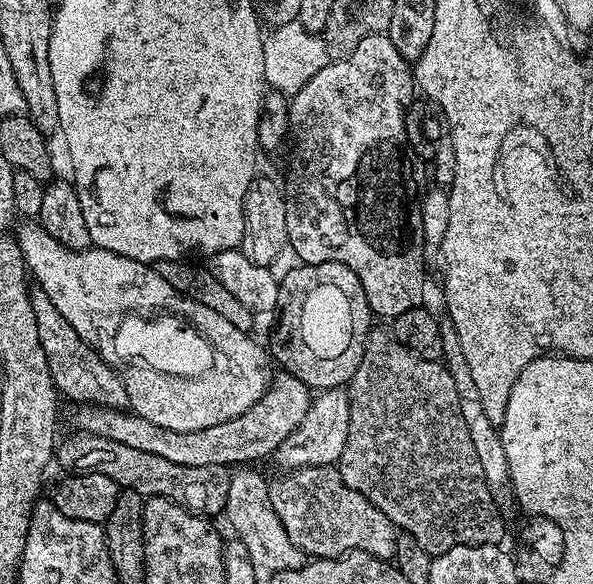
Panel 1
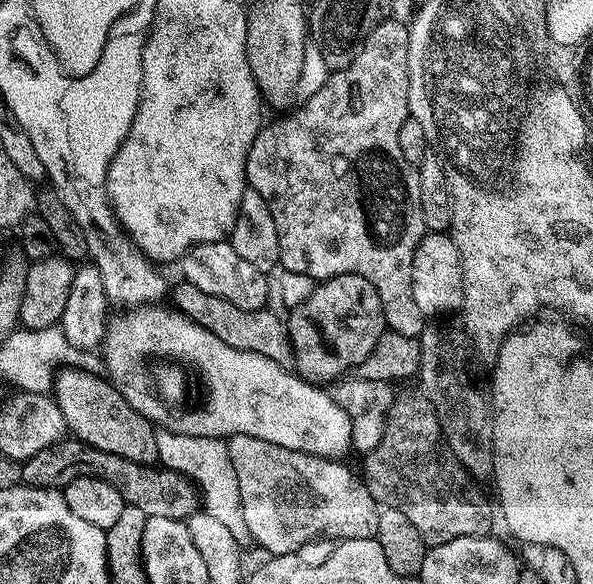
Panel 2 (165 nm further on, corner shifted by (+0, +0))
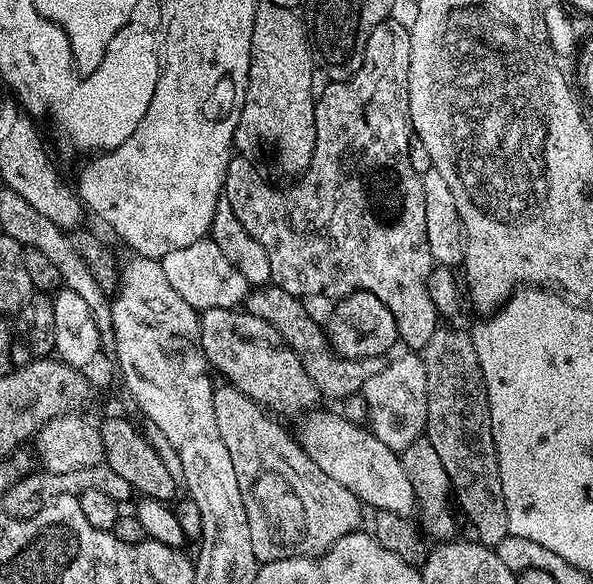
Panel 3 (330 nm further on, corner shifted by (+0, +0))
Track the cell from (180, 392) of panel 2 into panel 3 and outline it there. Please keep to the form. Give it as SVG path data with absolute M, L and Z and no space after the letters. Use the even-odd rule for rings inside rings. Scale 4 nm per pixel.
M309 411L299 421L300 448L310 458L310 462L314 462L322 474L330 474L334 482L346 486L350 494L358 497L361 505L368 507L369 504L372 510L411 517L417 511L416 495L414 486L410 486L403 459L397 452L390 450L386 442L378 442L378 438L367 427L346 419L339 411L320 411Z

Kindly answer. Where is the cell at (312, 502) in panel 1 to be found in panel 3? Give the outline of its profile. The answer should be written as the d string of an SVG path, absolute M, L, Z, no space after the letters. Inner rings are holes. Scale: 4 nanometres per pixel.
M231 386L217 387L213 391L214 418L218 422L218 434L230 450L230 462L234 462L234 475L238 477L238 490L242 490L242 506L246 506L246 522L250 522L250 547L260 564L285 560L295 556L312 556L327 552L338 538L357 531L361 527L362 505L358 497L350 494L346 486L334 482L330 474L322 474L314 462L300 448L300 441L292 436L261 405Z

